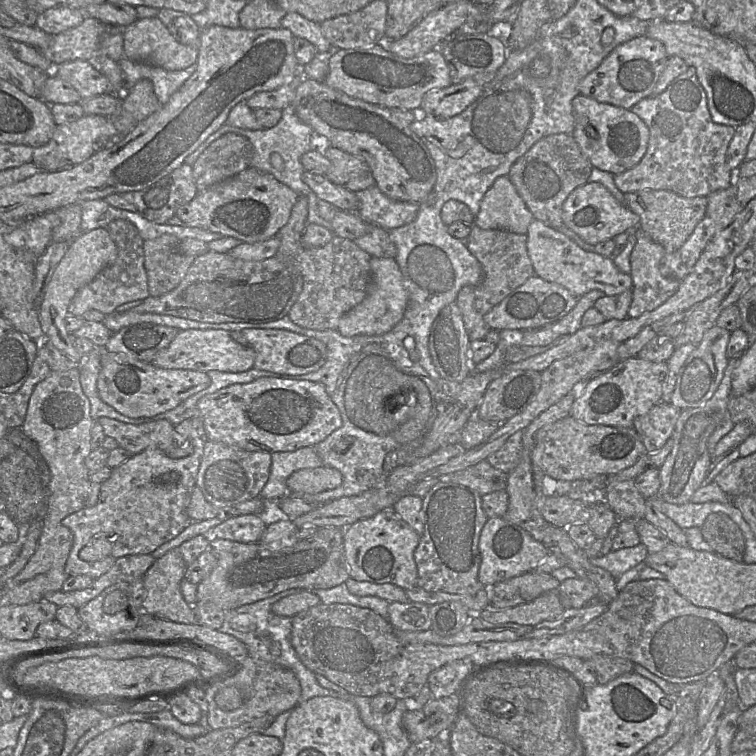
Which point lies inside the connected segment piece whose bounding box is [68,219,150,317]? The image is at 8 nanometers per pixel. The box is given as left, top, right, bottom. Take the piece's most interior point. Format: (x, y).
(125, 280)

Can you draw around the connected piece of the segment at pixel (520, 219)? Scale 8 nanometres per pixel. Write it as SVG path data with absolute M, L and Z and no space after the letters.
M508 175L499 176L485 193L474 224L481 229L502 229L527 234L534 217Z

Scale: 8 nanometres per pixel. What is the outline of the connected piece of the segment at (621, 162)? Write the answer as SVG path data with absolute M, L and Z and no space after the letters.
M581 94L572 100L572 107L575 117L572 136L593 167L617 175L641 161L648 148L650 131L632 109L602 103Z

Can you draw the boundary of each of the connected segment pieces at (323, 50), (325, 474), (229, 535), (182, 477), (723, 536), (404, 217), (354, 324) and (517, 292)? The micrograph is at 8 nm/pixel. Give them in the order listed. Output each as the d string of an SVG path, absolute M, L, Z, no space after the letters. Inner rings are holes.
M287 12L281 21L281 27L289 29L294 37L304 38L312 43L318 55L328 56L333 50L332 44L323 35L320 23L305 18L296 12Z
M322 465L293 472L286 484L289 493L315 494L335 489L342 481L343 476L339 470Z
M259 514L225 517L214 527L210 536L240 543L260 542L267 525Z
M200 416L188 418L174 426L175 432L193 444L193 452L183 458L173 459L159 449L146 449L130 456L128 460L112 469L110 478L103 483L97 503L92 507L83 508L65 517L62 524L69 528L74 536L74 541L65 571L68 576L87 575L97 579L115 564L116 560L127 555L151 554L162 544L174 539L193 521L187 515L187 506L193 488L196 486L204 447L208 442L204 424ZM97 534L103 535L112 542L111 555L94 562L84 561L80 558L80 551Z
M711 513L701 527L704 539L714 552L731 560L743 562L745 536L738 524L724 513Z
M376 185L355 194L359 200L356 214L362 220L387 231L411 223L419 211L418 203L391 199Z
M371 257L370 268L371 283L366 297L339 320L337 330L345 337L387 333L400 322L407 308L408 293L395 259Z
M532 275L510 292L499 304L484 315L485 323L497 331L505 329L536 329L566 316L577 304L578 297L563 286Z

